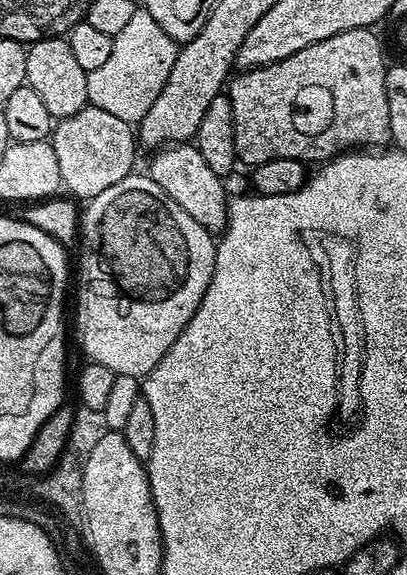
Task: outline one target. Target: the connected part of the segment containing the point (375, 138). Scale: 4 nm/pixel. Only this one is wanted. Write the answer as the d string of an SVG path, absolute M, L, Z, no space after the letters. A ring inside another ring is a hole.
M373 28L347 30L331 38L323 38L323 42L309 44L291 54L291 58L264 64L262 68L238 71L227 84L238 161L248 166L271 162L275 158L324 162L358 146L388 145L391 140L391 114L387 110L385 85L387 63L381 40L375 33Z

